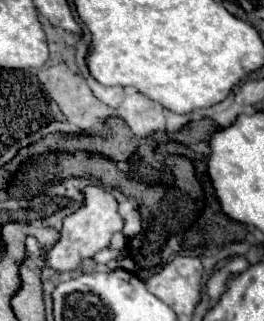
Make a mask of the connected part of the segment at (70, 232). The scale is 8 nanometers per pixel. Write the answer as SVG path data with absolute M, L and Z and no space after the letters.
M88 186L86 190L86 200L84 206L72 214L64 218L64 228L62 228L62 238L58 240L58 244L46 254L44 266L50 266L58 272L72 272L78 268L78 262L82 258L92 258L98 250L108 248L110 238L114 232L120 232L124 228L124 220L122 216L116 212L116 200L114 196L106 194L102 188L98 186Z

